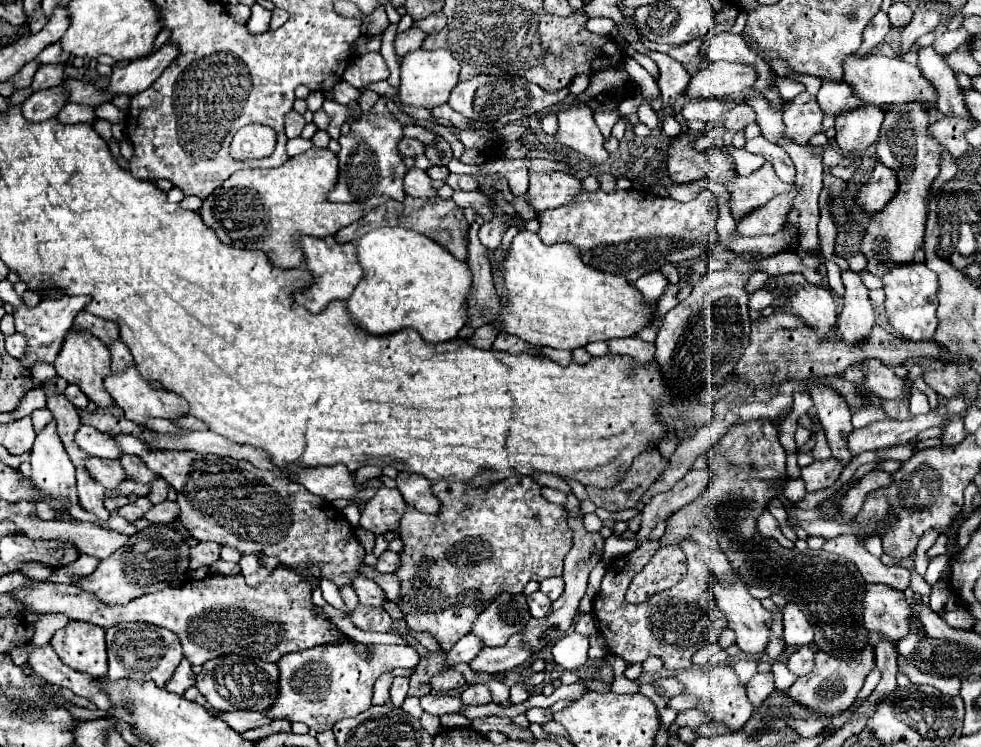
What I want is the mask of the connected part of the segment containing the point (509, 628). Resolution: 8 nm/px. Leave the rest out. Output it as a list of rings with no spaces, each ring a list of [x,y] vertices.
[[[501,594],[479,614],[471,634],[475,634],[483,646],[503,646],[515,632],[527,626],[529,618],[525,594]]]

